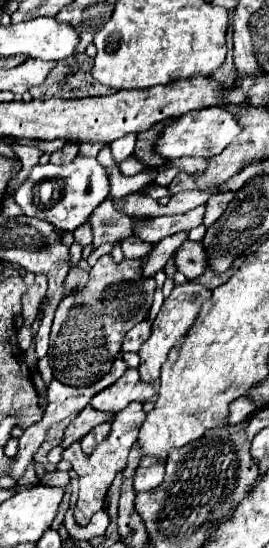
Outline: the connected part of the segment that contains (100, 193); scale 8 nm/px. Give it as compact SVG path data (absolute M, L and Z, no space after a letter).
M78 155L72 163L68 165L36 165L22 187L16 193L16 203L20 207L32 207L32 203L24 203L22 197L26 195L28 199L34 197L34 191L38 185L44 181L44 211L40 215L28 215L28 217L38 217L48 223L52 223L58 231L74 231L82 223L88 221L90 213L108 197L110 193L110 181L106 175L106 169L96 161L96 157L82 157Z

